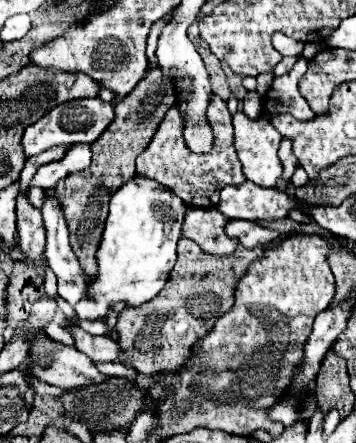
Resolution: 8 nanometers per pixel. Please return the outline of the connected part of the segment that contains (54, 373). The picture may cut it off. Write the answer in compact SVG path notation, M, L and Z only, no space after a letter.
M38 335L34 339L30 357L34 357L34 355L50 355L52 357L52 363L48 369L34 367L32 373L40 381L56 385L62 391L80 389L86 385L100 385L100 383L108 381L108 377L102 375L84 353L80 353L78 349L66 347L58 341L52 343L52 339L48 339L48 335Z

